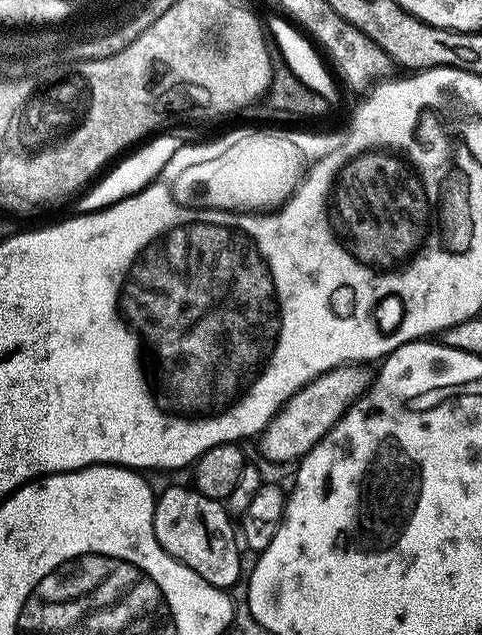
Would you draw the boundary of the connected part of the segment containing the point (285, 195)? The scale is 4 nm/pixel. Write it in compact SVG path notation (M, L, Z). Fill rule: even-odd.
M243 126L240 130L229 131L220 142L199 147L184 145L179 149L169 167L171 195L177 204L194 210L274 212L288 202L308 171L309 158L303 154L307 155L304 145L295 138L287 138L287 128L266 130L263 126Z

